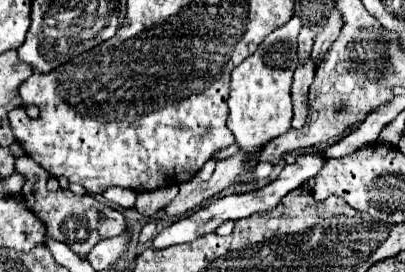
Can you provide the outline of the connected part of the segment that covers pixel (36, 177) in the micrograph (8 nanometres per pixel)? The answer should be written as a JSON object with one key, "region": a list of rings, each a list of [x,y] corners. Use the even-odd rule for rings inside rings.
{"region":[[[30,156],[16,158],[16,172],[26,176],[26,184],[24,184],[22,192],[20,192],[20,196],[26,202],[28,210],[36,218],[46,222],[48,224],[48,234],[52,238],[56,238],[58,242],[66,244],[74,254],[86,256],[100,240],[114,238],[114,236],[118,236],[118,234],[122,234],[126,230],[124,216],[118,210],[108,208],[106,204],[98,202],[92,196],[76,196],[76,194],[72,194],[68,190],[48,192],[46,182],[48,182],[50,174],[40,164],[36,164]],[[100,214],[104,214],[104,218],[100,218]]]}

